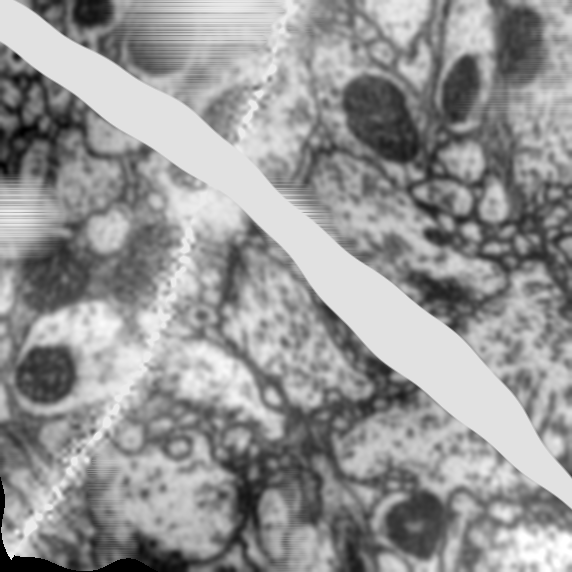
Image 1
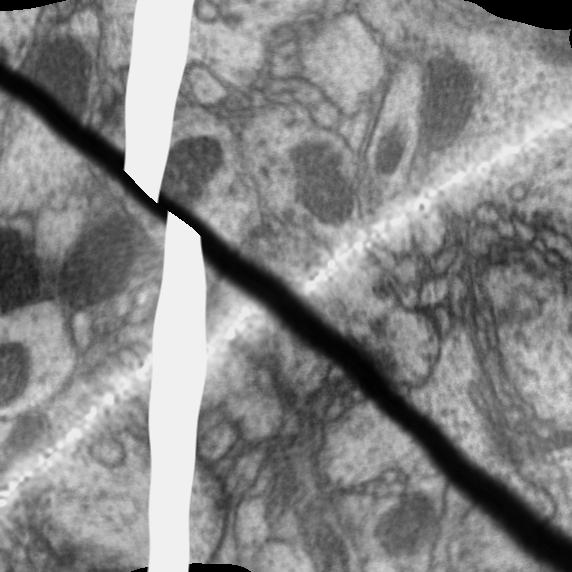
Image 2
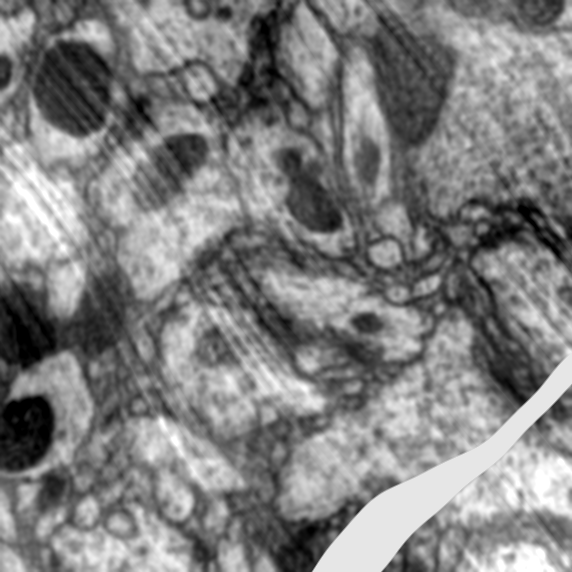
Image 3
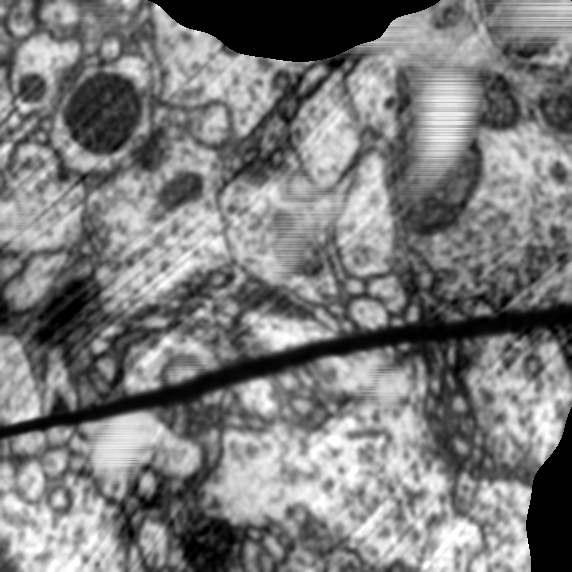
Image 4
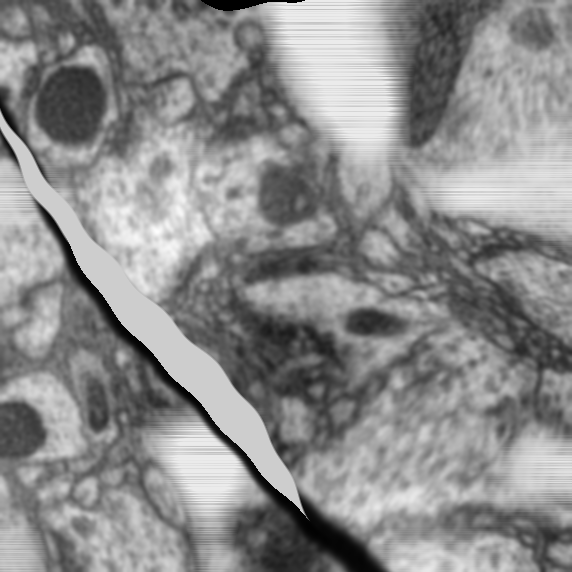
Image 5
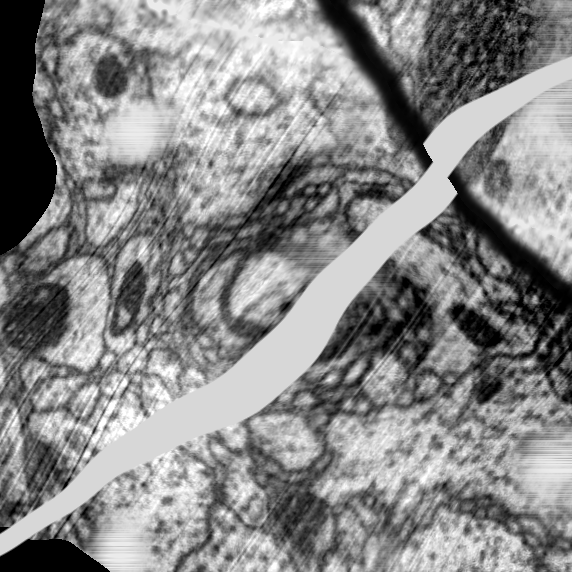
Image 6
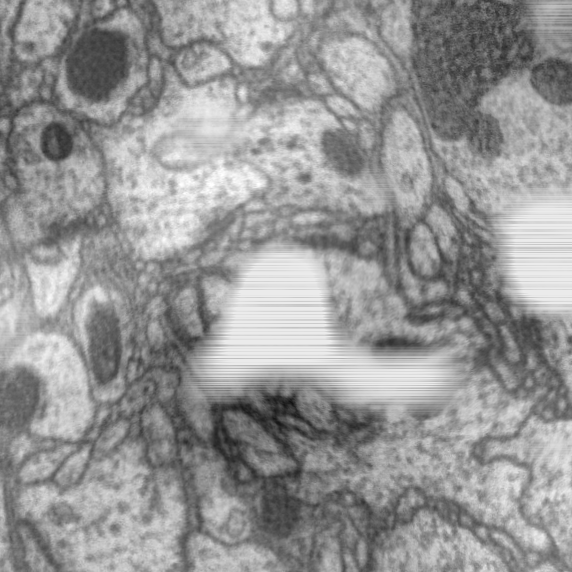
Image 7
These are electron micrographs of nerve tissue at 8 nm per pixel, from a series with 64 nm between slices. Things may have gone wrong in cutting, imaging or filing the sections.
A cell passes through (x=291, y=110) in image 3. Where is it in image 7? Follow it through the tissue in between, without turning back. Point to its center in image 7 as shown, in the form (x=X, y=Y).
(x=344, y=107)

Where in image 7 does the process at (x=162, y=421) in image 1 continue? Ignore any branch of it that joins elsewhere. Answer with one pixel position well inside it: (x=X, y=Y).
(x=112, y=435)

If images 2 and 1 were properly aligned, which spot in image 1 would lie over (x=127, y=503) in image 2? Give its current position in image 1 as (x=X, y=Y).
(x=188, y=498)

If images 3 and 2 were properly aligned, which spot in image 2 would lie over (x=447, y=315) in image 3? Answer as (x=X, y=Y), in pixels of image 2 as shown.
(x=451, y=336)

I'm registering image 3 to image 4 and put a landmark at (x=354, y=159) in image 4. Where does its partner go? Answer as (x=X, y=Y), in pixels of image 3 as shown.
(x=339, y=70)

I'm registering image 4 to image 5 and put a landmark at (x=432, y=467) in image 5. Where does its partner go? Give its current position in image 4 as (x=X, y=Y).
(x=381, y=515)

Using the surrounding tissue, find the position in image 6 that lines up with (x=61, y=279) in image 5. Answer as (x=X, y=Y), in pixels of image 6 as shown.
(x=141, y=166)

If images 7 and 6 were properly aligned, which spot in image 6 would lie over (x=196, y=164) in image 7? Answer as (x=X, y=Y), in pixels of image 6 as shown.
(x=270, y=113)

